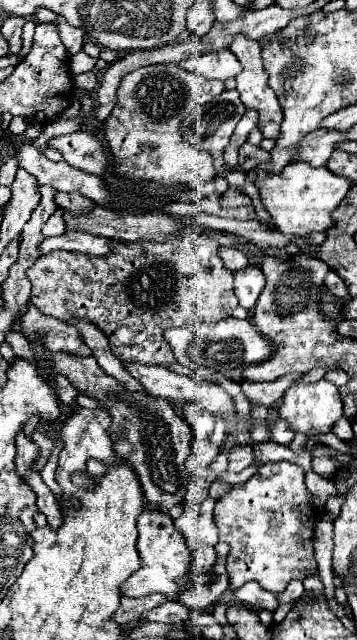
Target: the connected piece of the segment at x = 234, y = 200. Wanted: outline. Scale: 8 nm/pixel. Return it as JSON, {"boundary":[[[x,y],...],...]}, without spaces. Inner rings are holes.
{"boundary":[[[229,189],[229,191],[223,195],[223,205],[227,205],[227,207],[241,207],[241,205],[251,205],[251,197],[249,197],[249,195],[235,193],[233,189]]]}

